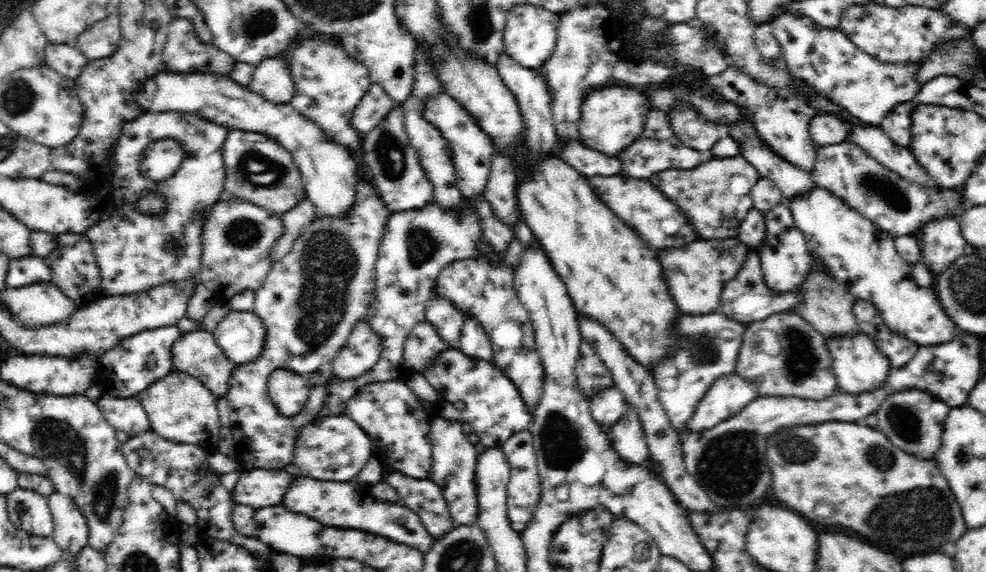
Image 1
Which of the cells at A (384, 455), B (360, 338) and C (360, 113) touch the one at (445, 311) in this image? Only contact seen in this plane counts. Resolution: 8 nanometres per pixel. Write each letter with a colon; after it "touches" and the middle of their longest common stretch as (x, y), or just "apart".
A: apart
B: apart
C: apart

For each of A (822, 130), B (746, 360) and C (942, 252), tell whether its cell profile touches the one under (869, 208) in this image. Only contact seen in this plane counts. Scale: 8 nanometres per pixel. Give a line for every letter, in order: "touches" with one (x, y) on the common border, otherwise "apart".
A: touches (829, 144)
B: apart
C: touches (935, 219)

